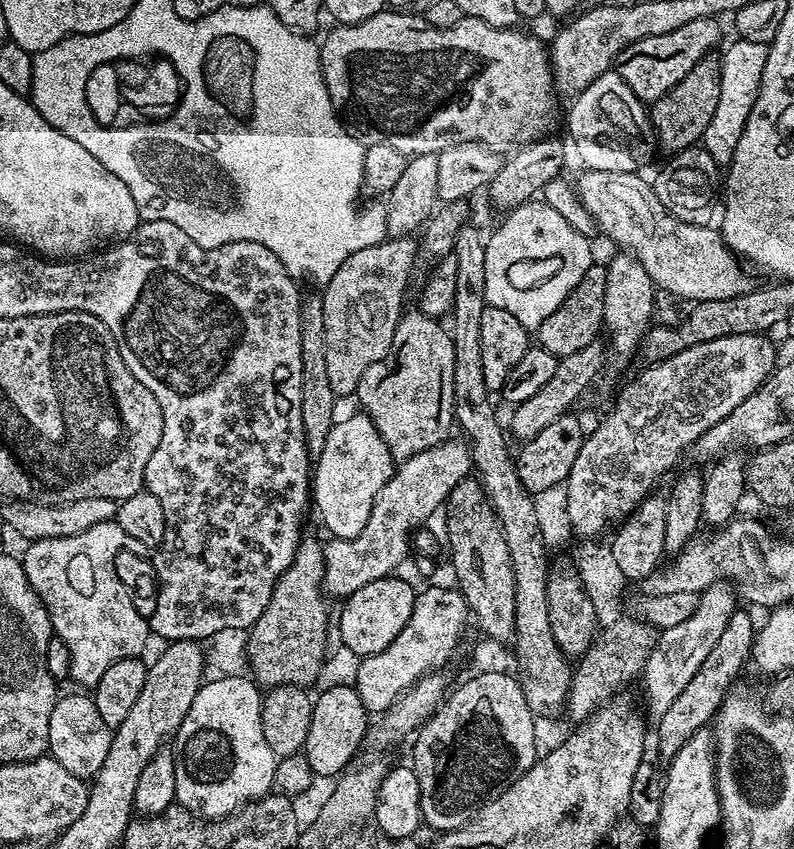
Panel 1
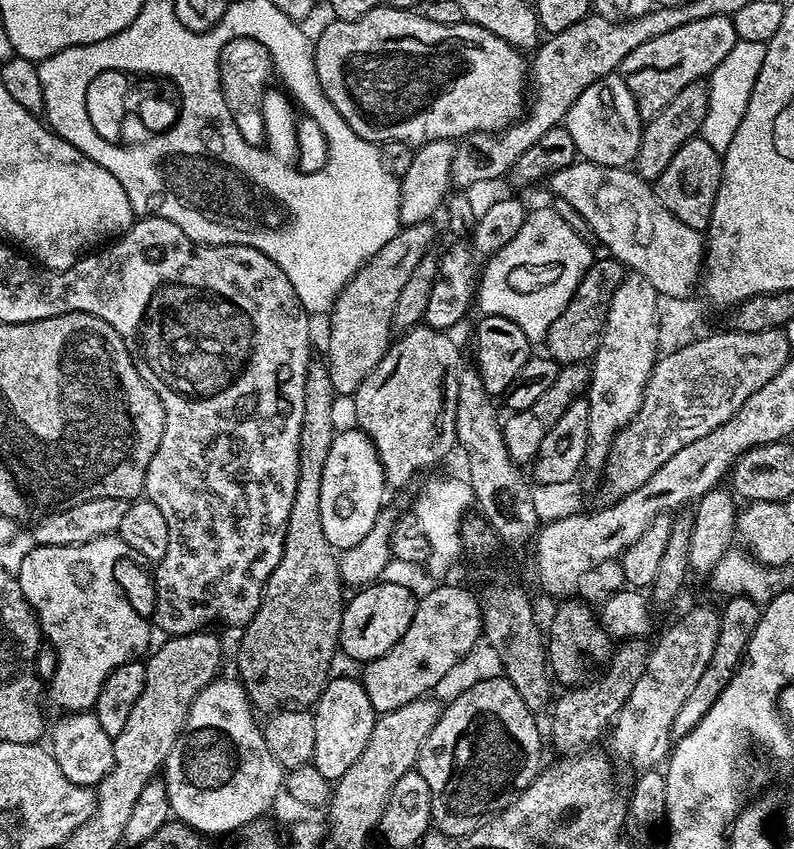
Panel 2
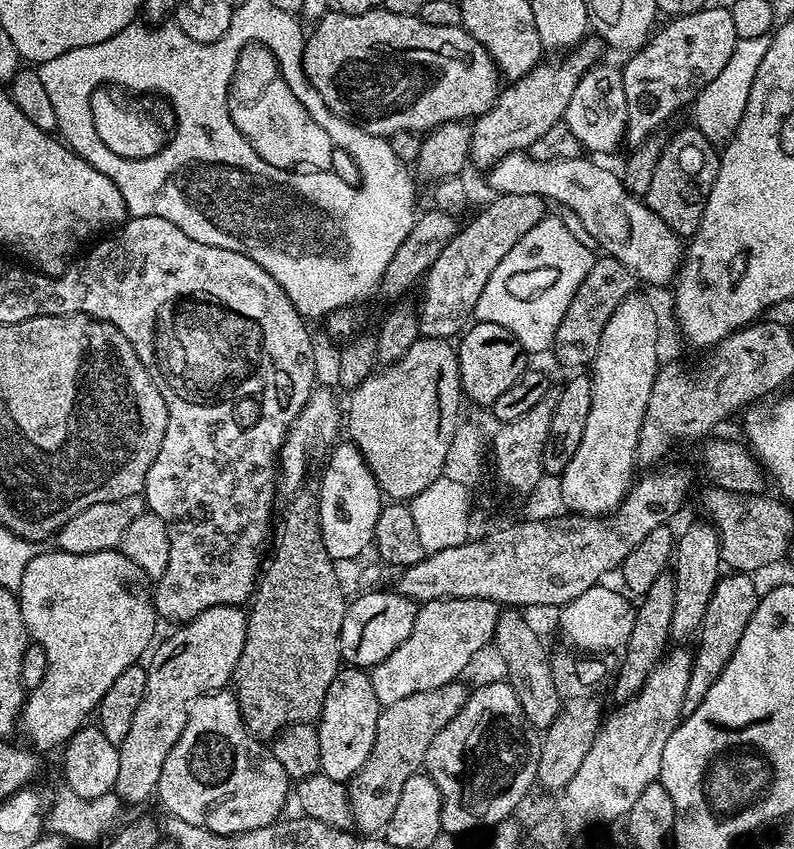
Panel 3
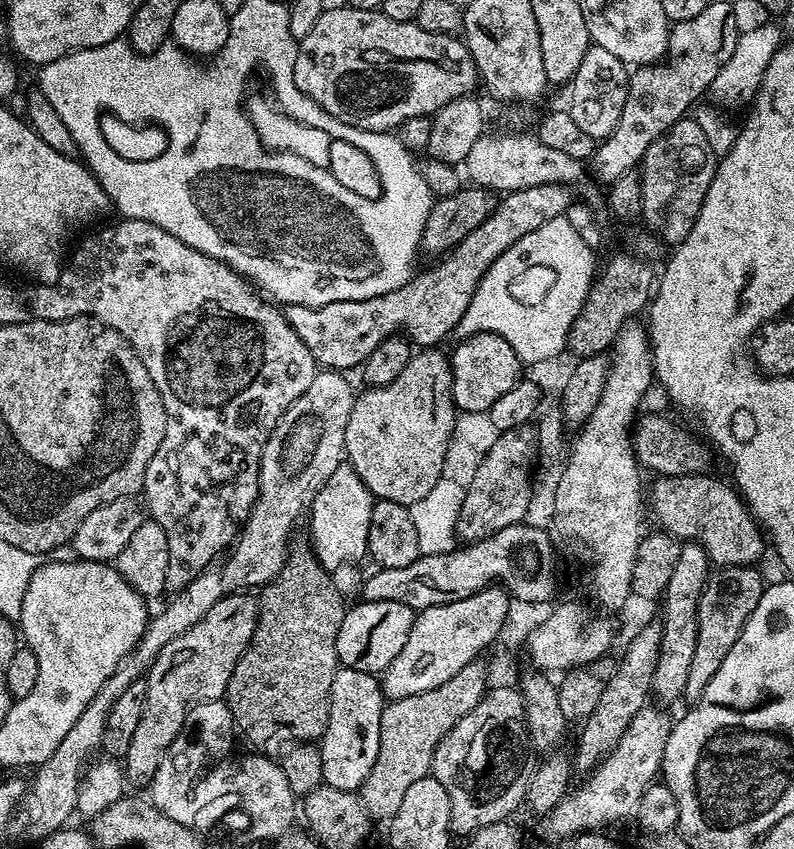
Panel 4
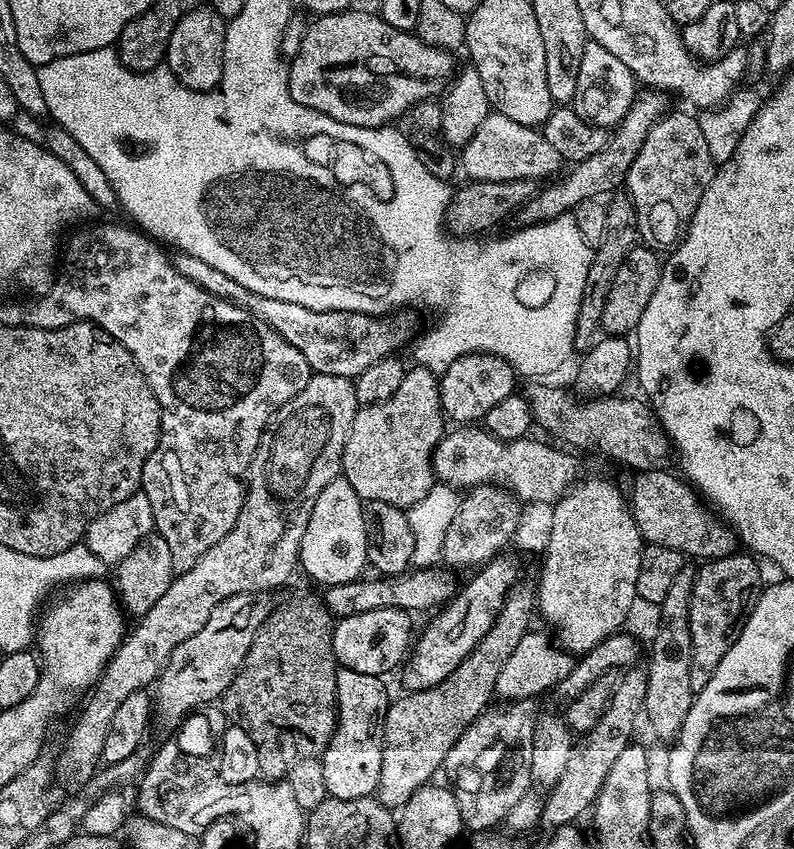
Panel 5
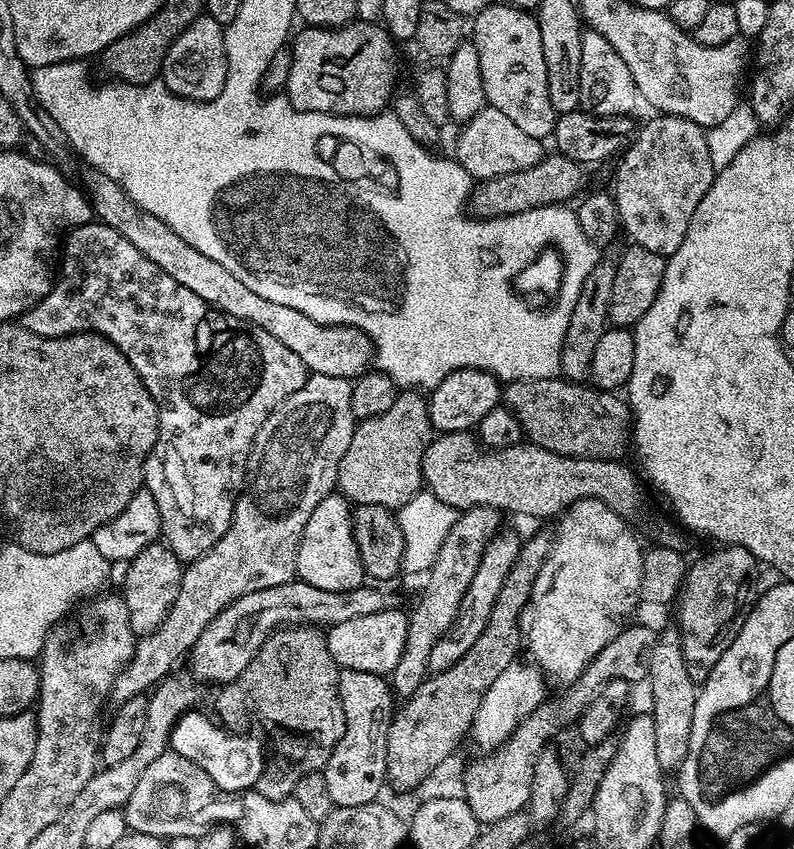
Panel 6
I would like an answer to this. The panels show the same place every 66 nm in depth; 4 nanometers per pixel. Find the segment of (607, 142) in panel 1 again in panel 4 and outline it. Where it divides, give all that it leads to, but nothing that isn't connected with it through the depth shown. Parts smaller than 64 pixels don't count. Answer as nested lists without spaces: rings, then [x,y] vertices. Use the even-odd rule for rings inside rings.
[[[589,47],[586,58],[582,58],[582,66],[574,74],[570,82],[572,88],[572,105],[570,111],[574,122],[578,122],[578,130],[592,136],[599,142],[612,135],[614,126],[618,126],[618,118],[622,115],[622,106],[628,97],[629,69],[610,50]]]

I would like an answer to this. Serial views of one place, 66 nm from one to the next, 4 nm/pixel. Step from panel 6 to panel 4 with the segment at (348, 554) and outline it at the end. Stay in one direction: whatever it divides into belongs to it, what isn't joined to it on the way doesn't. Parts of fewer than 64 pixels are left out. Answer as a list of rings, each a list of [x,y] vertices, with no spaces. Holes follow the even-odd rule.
[[[341,462],[338,470],[334,470],[334,474],[330,474],[330,478],[326,478],[326,482],[312,500],[310,515],[307,517],[307,520],[309,519],[308,528],[312,531],[310,547],[323,568],[337,570],[336,568],[344,568],[347,564],[356,564],[360,559],[365,559],[368,556],[368,535],[370,534],[370,514],[373,503],[372,492],[366,490],[362,478],[358,478],[358,474],[352,469],[351,464]]]

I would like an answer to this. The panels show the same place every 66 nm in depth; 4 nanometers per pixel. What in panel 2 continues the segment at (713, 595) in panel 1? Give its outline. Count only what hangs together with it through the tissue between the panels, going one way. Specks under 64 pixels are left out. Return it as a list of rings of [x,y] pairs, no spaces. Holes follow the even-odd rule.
[[[704,604],[701,608],[690,609],[677,624],[670,625],[657,638],[656,645],[651,645],[642,678],[634,682],[630,698],[626,698],[622,710],[618,710],[616,719],[610,725],[613,757],[616,755],[618,759],[633,764],[636,770],[652,770],[659,765],[656,763],[660,759],[661,763],[669,755],[674,743],[674,717],[694,690],[698,678],[702,678],[702,670],[706,670],[710,654],[714,652],[719,629],[719,611]]]

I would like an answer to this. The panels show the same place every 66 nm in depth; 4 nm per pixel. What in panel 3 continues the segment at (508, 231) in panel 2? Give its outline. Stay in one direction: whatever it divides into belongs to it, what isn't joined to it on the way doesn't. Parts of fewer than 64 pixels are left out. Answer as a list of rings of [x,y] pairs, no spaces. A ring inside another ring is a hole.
[[[496,194],[491,198],[493,200],[465,228],[463,225],[450,238],[442,254],[434,258],[434,266],[424,273],[424,301],[418,304],[421,336],[439,340],[459,337],[473,319],[478,298],[482,298],[482,290],[486,290],[494,266],[498,266],[546,215],[546,202],[538,194]]]

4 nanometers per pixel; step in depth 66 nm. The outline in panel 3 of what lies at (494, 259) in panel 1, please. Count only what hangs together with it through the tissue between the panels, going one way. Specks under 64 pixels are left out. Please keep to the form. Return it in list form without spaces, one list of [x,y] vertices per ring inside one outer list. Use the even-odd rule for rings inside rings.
[[[545,215],[544,220],[538,222],[538,226],[534,226],[534,230],[530,230],[530,234],[526,234],[526,238],[522,238],[522,242],[518,242],[518,246],[514,246],[514,250],[510,250],[510,254],[506,254],[502,262],[498,262],[498,266],[494,266],[494,274],[490,274],[490,282],[486,282],[486,290],[482,290],[482,298],[478,298],[475,319],[498,322],[498,326],[506,326],[506,330],[510,330],[510,334],[518,338],[525,353],[544,352],[547,348],[549,351],[556,338],[558,322],[562,322],[562,314],[566,314],[568,301],[574,298],[578,286],[582,286],[582,278],[586,278],[593,259],[594,252],[582,246],[574,235],[566,230],[559,215]],[[542,264],[550,264],[552,268],[556,268],[560,272],[560,278],[568,282],[568,287],[556,286],[548,289],[544,296],[529,304],[517,303],[517,300],[509,296],[504,280],[512,275],[512,272],[542,266]]]

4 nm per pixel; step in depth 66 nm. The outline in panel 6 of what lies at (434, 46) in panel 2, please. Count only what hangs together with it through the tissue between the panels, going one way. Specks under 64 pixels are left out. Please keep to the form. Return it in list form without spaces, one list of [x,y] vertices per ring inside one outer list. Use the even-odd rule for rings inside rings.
[[[360,23],[344,24],[341,28],[304,26],[300,33],[295,33],[296,45],[290,55],[286,81],[286,98],[293,108],[300,112],[328,112],[332,116],[374,116],[389,107],[394,96],[392,83],[396,80],[397,45],[379,23]]]

